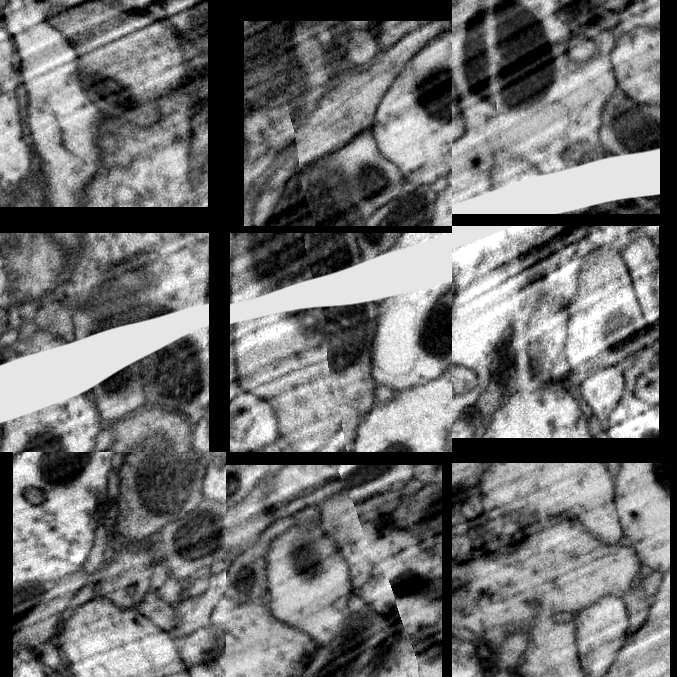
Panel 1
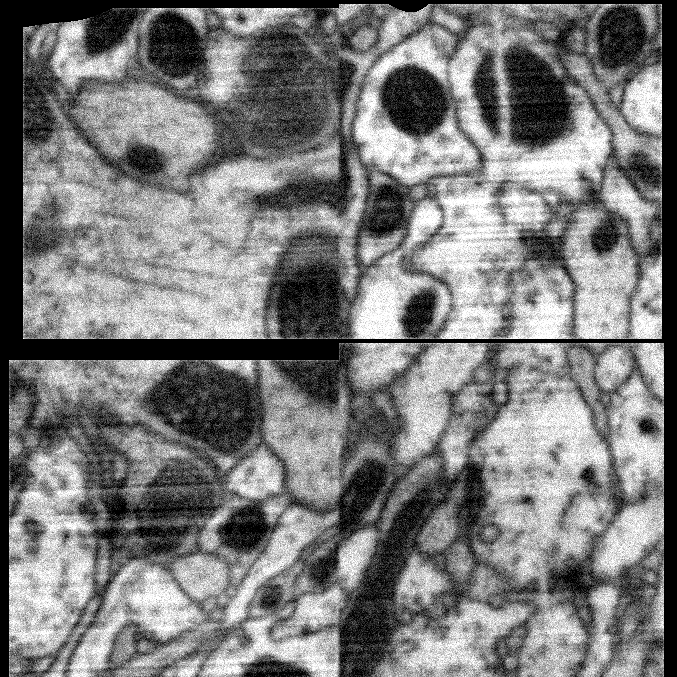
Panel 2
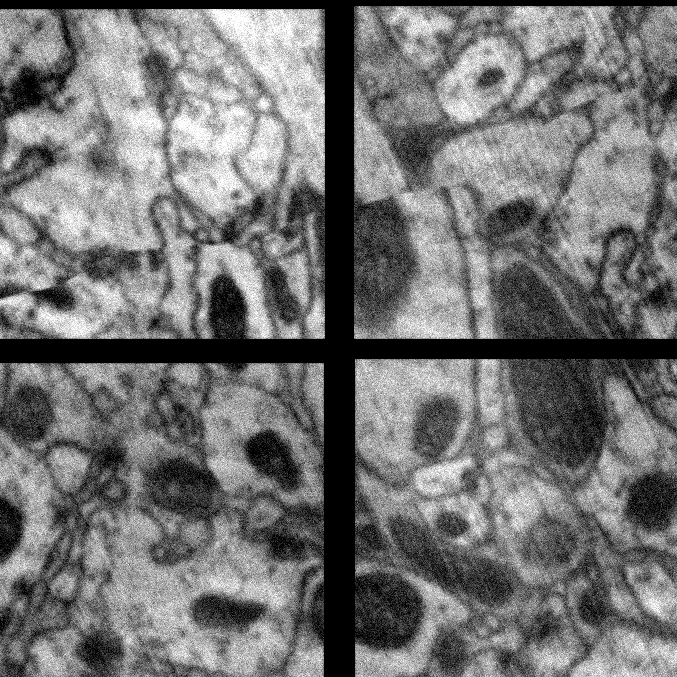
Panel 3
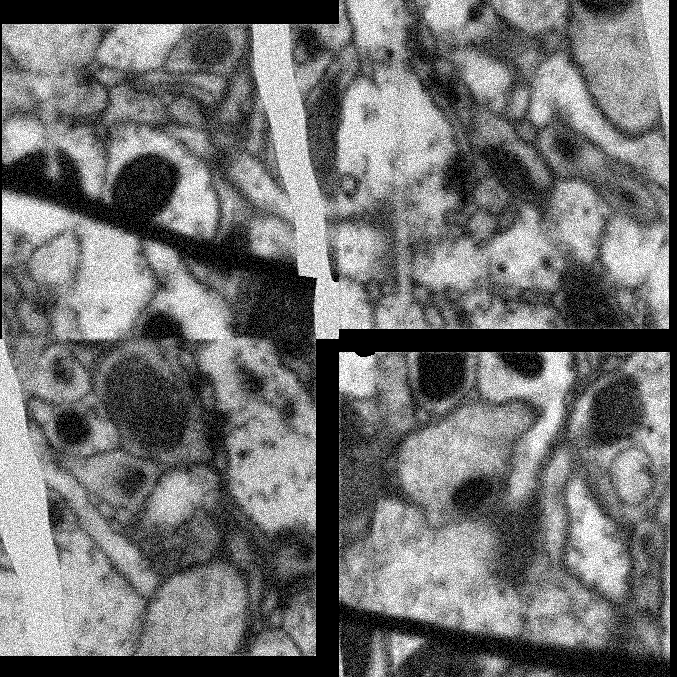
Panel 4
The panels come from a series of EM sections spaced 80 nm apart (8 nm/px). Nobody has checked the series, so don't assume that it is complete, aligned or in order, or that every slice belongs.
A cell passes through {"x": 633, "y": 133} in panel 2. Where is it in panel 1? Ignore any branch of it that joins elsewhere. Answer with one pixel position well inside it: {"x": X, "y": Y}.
{"x": 646, "y": 140}

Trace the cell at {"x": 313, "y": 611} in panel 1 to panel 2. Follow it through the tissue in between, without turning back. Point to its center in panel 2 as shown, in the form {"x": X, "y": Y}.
{"x": 311, "y": 612}

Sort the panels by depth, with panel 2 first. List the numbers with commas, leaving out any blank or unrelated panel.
2, 4, 1, 3

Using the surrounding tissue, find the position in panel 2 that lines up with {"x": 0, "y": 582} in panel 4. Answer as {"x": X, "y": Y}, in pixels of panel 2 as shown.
{"x": 287, "y": 655}

